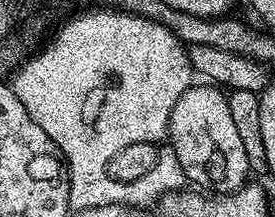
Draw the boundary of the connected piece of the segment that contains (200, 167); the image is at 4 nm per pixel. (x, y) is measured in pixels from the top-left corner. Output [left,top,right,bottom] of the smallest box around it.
[167,85,250,193]

